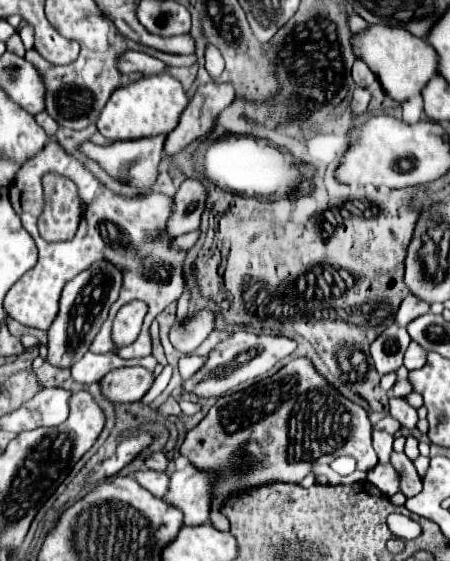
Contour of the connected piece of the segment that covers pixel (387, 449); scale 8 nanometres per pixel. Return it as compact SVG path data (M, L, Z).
M374 432L372 438L374 438L374 450L376 450L378 458L380 458L380 464L390 464L390 454L394 452L392 450L394 436L390 436L386 432Z

